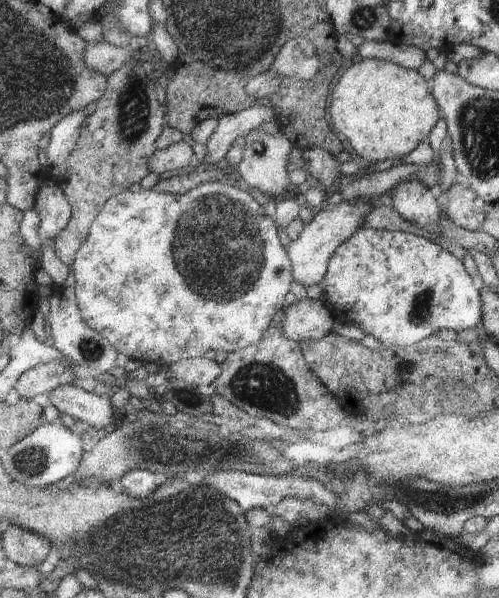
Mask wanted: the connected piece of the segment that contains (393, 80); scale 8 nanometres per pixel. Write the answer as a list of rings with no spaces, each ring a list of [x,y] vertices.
[[[377,58],[353,60],[334,85],[328,112],[331,125],[344,140],[344,145],[371,163],[385,159],[401,161],[420,141],[427,139],[431,128],[440,118],[437,104],[429,91],[429,83],[419,72]]]

